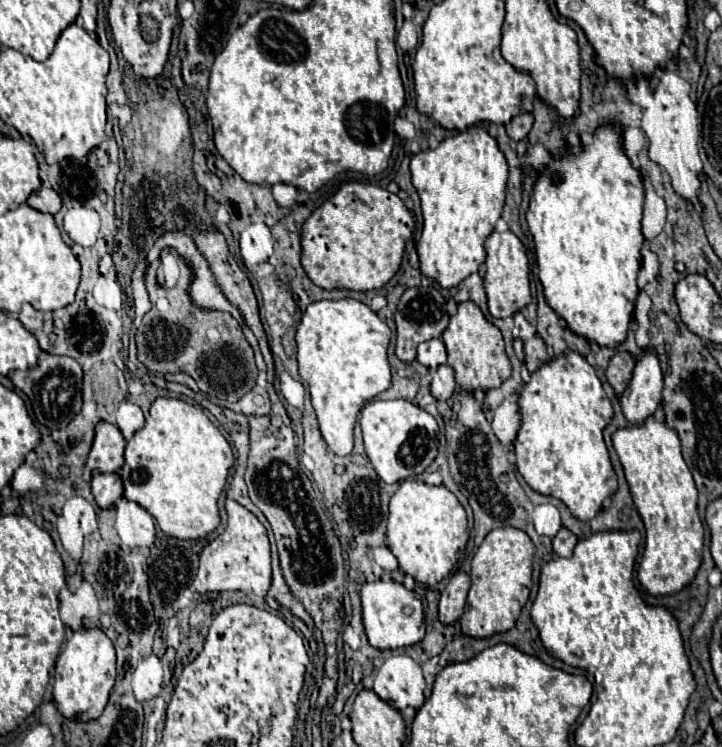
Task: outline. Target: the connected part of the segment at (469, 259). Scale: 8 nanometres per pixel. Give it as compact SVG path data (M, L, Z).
M471 126L455 136L445 138L435 150L425 150L415 154L411 160L411 182L417 188L423 208L423 232L417 242L421 274L437 282L441 288L455 288L467 276L479 270L485 262L485 238L495 230L505 204L505 184L507 184L507 162L503 152L497 148L495 138L491 138L483 128Z

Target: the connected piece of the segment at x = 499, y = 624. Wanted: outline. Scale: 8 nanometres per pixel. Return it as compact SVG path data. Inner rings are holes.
M497 528L491 530L471 560L471 590L467 606L461 616L461 632L471 638L491 638L515 626L521 608L529 600L531 570L533 570L533 542L523 530Z

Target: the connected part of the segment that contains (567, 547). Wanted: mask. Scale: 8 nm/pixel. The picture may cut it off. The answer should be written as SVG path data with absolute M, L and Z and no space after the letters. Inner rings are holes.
M561 528L553 538L553 552L557 556L569 556L573 554L573 546L577 546L577 536L567 528Z

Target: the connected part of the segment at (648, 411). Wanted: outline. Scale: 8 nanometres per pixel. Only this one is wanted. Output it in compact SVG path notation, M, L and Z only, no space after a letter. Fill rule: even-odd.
M643 352L627 390L619 398L621 410L631 426L641 426L641 422L657 412L661 406L661 390L663 374L659 368L659 358L655 354Z

